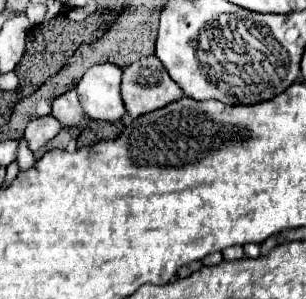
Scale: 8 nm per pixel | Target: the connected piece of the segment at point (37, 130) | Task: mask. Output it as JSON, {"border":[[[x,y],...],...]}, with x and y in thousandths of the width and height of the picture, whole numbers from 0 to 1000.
{"border":[[[173,388],[147,395],[108,395],[82,428],[82,468],[101,508],[121,508],[141,495],[160,468],[173,468],[199,435],[199,415]]]}

